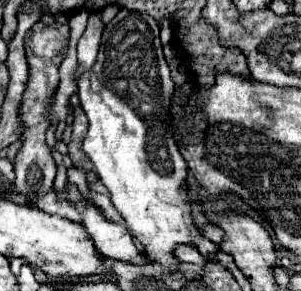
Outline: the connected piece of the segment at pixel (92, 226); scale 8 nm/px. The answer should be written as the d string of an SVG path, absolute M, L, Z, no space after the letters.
M74 184L68 186L68 200L80 208L84 216L84 228L88 230L90 238L94 240L94 246L98 252L102 252L108 258L130 262L130 264L144 264L146 258L142 252L138 252L132 236L128 234L124 224L114 224L114 222L104 222L102 214L96 212L94 208L88 208L82 204L80 192Z

